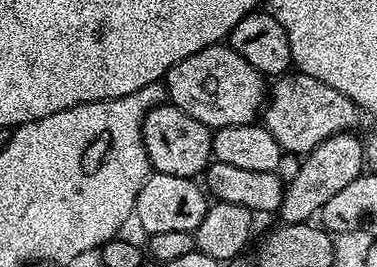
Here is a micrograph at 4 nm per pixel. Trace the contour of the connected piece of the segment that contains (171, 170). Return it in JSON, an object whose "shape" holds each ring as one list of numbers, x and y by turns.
{"shape":[[171,104,150,108,142,124,142,144,146,148,149,167,166,176,195,179,203,175,213,161,212,135,210,127,194,120,194,116,186,116,186,112]]}

